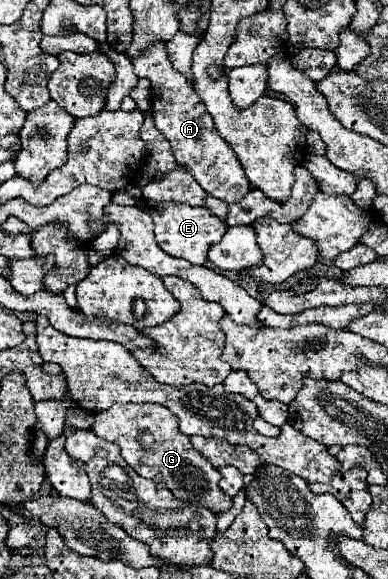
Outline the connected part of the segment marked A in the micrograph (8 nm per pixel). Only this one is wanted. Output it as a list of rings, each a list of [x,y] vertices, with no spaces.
[[[161,41],[153,43],[143,53],[143,57],[139,55],[133,61],[133,67],[137,77],[147,77],[151,81],[151,87],[155,93],[155,99],[153,99],[155,125],[171,143],[175,161],[183,165],[207,193],[227,203],[241,201],[249,191],[249,181],[243,173],[243,167],[239,165],[231,145],[227,145],[227,141],[223,141],[223,137],[219,137],[219,133],[215,131],[213,119],[209,117],[205,105],[201,103],[191,83],[171,67],[169,55],[165,51],[165,43]]]

